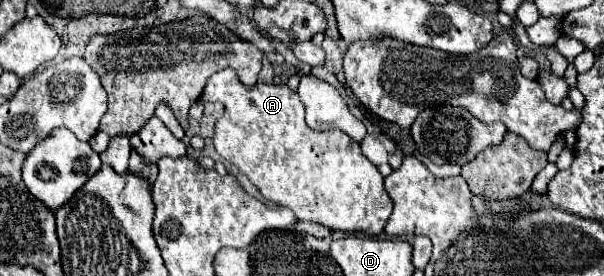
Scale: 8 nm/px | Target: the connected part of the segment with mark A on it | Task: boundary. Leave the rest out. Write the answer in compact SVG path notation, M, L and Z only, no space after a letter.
M225 68L209 78L205 86L205 100L223 102L225 106L223 116L215 124L213 144L217 154L225 162L237 166L259 188L265 200L293 210L297 220L313 222L333 232L365 232L369 236L383 232L389 214L393 212L393 200L383 188L383 176L363 156L359 144L353 142L345 132L317 132L309 128L303 120L301 100L287 84L257 82L253 88L247 88L237 78L235 70Z

